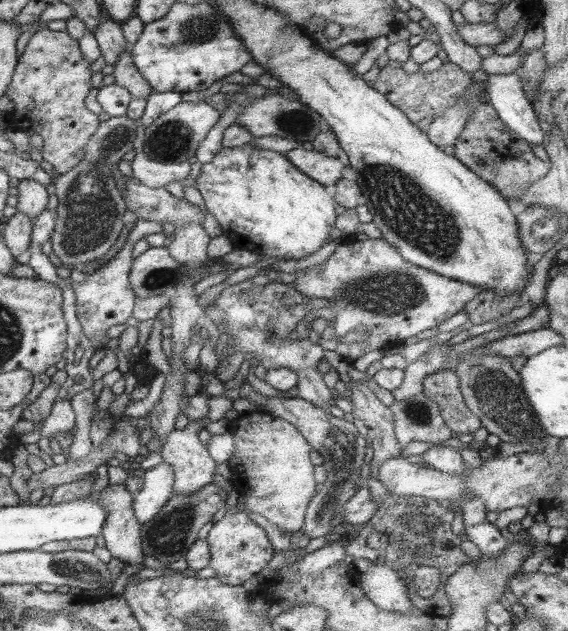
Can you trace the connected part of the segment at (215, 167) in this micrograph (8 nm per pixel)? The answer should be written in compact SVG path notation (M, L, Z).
M243 144L237 148L223 148L209 164L201 164L199 176L195 180L197 190L201 192L203 206L213 218L219 222L219 228L225 236L233 242L233 248L243 248L255 254L279 256L279 258L301 258L315 252L327 238L329 230L333 228L335 212L331 194L335 194L333 186L323 186L303 172L299 172L291 160L275 150L257 148L253 144Z

